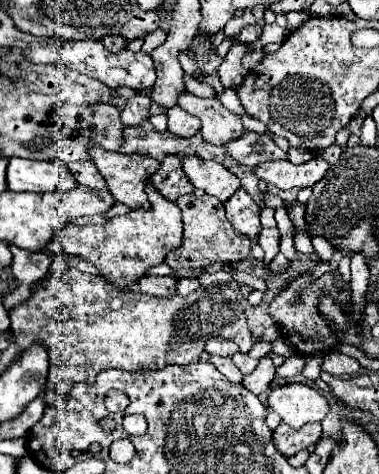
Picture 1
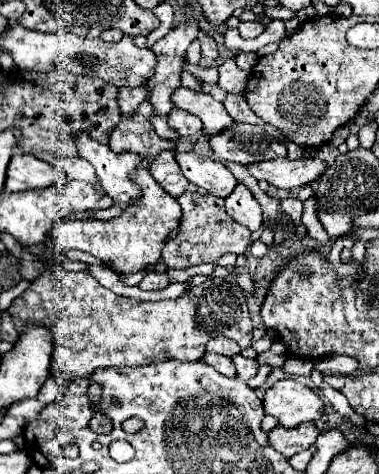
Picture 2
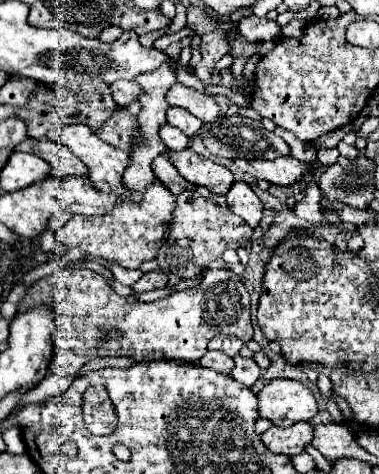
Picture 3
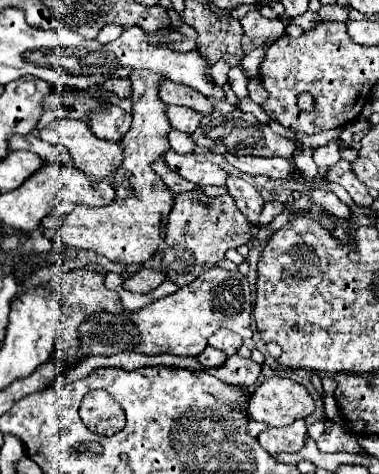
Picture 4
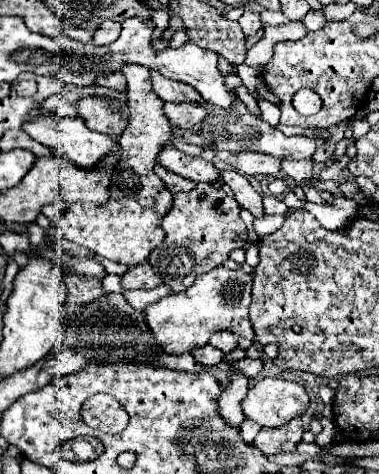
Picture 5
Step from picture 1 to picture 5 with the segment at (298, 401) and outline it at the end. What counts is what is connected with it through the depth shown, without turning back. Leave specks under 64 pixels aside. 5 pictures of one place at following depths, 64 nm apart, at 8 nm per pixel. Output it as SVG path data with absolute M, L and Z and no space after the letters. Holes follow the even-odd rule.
M262 378L248 388L242 402L246 418L260 426L276 428L298 418L308 408L308 394L296 382L284 378Z

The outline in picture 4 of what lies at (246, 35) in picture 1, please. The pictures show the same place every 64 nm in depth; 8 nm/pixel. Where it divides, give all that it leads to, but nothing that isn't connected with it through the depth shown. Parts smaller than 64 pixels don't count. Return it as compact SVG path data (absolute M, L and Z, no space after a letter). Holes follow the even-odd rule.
M248 12L242 20L240 20L242 28L244 28L244 34L250 36L250 38L260 38L260 40L266 40L270 36L278 36L284 32L282 28L282 22L280 20L270 20L270 18L264 18L260 16L258 12Z

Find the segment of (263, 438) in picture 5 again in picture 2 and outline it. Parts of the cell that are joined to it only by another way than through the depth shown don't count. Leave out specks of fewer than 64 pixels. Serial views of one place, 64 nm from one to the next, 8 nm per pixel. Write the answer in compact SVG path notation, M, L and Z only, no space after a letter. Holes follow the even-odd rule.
M304 422L296 428L276 426L268 432L268 440L272 448L276 448L276 452L284 454L286 458L292 458L294 454L310 448L316 442L318 434L320 430L314 426L314 422Z

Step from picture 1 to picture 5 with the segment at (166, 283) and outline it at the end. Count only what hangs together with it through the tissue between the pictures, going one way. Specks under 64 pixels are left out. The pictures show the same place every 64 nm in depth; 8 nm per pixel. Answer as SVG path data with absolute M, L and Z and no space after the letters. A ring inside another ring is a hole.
M148 262L130 266L128 272L122 276L122 288L124 290L130 290L130 288L156 288L160 284L162 284L160 276L152 270L152 266Z

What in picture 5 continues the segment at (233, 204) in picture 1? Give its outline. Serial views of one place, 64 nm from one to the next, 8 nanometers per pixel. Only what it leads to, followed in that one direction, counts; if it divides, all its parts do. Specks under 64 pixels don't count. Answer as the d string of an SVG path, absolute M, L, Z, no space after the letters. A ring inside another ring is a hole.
M224 170L222 172L222 180L226 186L232 188L234 198L238 200L238 204L246 210L252 212L252 216L264 216L264 208L262 208L262 194L258 194L252 184L248 182L246 176L234 172L234 170Z

